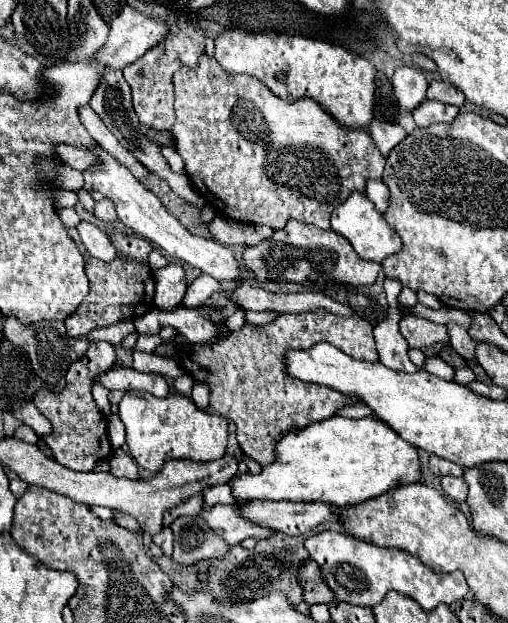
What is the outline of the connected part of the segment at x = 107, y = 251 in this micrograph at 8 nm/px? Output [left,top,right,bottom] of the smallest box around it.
[76,221,116,263]

